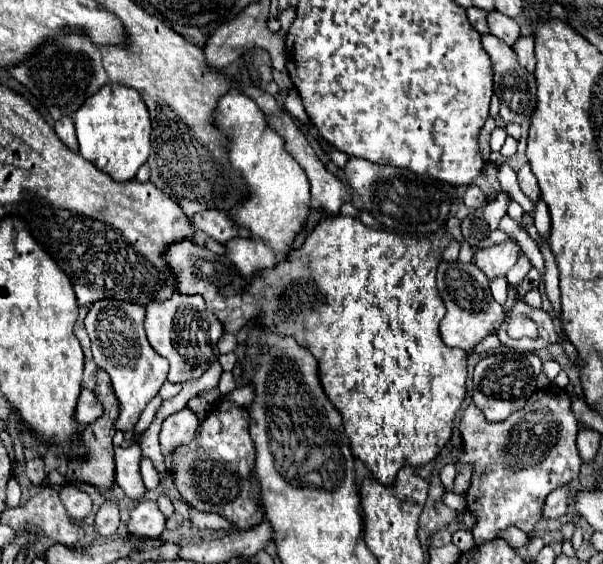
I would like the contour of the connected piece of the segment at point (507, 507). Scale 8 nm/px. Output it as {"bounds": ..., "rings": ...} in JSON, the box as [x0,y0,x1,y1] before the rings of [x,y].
{"bounds":[458,386,582,546],"rings":[[[556,386],[546,390],[536,390],[522,410],[510,414],[510,418],[502,422],[488,422],[484,414],[474,404],[470,404],[464,410],[460,432],[464,446],[458,462],[466,462],[474,470],[472,484],[466,492],[466,500],[468,500],[468,510],[478,516],[478,522],[472,528],[476,546],[494,540],[496,534],[508,526],[516,526],[522,532],[530,534],[536,522],[542,518],[542,506],[546,496],[554,488],[562,484],[570,484],[580,474],[582,460],[578,458],[578,450],[576,450],[578,420],[570,408],[568,394]]]}

